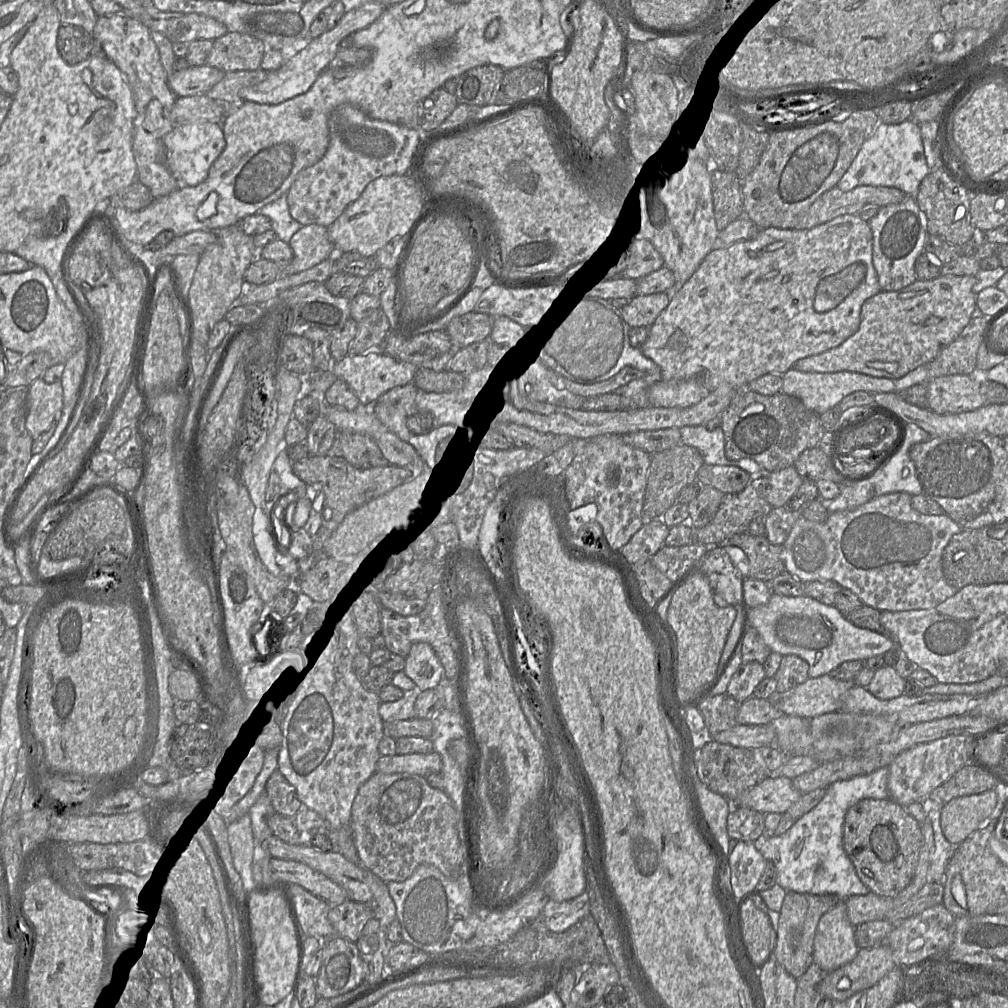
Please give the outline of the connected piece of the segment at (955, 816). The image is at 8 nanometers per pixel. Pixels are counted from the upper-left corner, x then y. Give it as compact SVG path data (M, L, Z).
M1000 785L981 794L962 796L950 800L940 809L940 826L946 839L958 846L969 835L988 822L994 822L1001 814L1005 800L1004 790Z

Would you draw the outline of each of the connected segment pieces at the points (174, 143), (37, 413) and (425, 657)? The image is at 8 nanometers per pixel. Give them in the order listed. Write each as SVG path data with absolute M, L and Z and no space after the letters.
M203 121L178 125L164 138L168 167L183 185L195 186L203 182L211 165L223 152L226 141L221 123Z
M38 378L28 386L26 428L33 439L48 430L55 421L58 425L63 405L63 388L60 382L46 383Z
M415 643L405 661L404 673L415 683L418 692L437 688L443 684L445 671L430 644Z

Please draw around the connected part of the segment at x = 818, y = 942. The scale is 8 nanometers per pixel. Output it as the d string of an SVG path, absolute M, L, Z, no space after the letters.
M844 900L820 918L813 942L813 962L825 973L851 962L859 947Z

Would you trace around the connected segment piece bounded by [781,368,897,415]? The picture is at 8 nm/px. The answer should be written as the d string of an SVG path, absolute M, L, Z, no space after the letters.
M790 368L782 374L783 384L781 392L796 397L810 410L817 414L838 405L847 395L856 391L867 391L870 393L896 392L897 388L893 380L888 378L876 378L855 372L802 372Z

